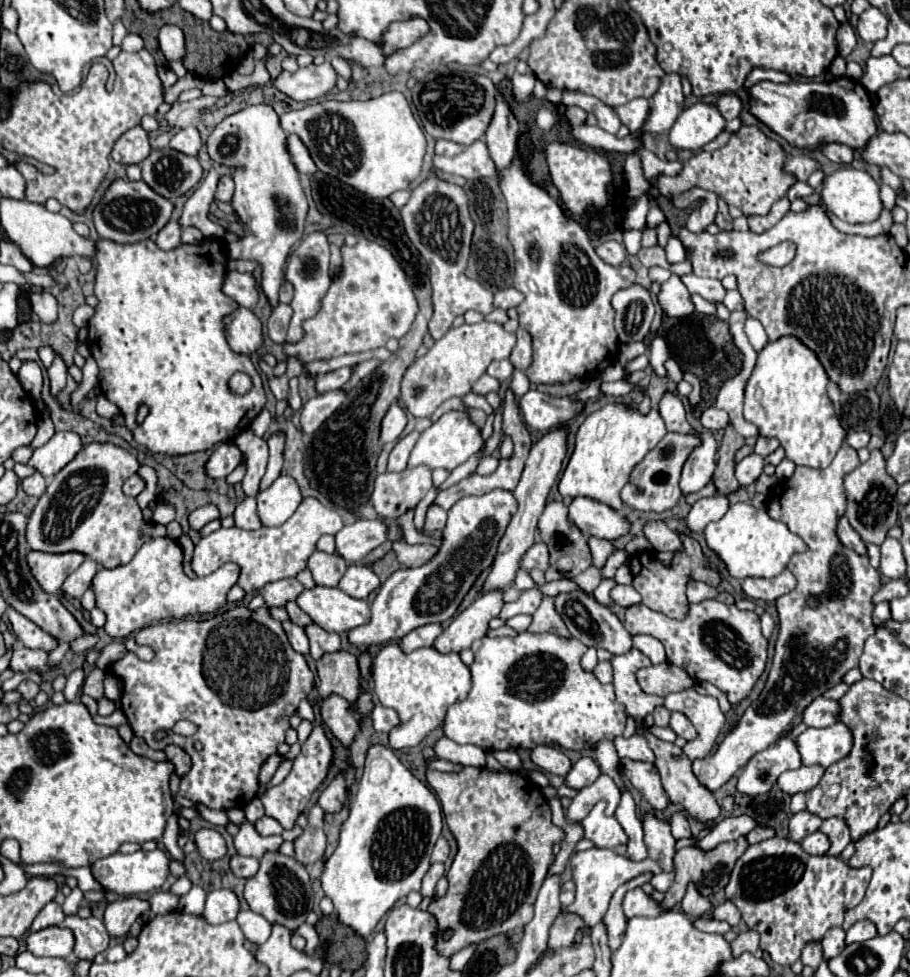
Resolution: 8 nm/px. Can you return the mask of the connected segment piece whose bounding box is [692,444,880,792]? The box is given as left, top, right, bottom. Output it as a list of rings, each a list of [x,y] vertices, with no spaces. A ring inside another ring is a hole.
[[[842,446],[832,460],[832,464],[824,470],[804,468],[798,466],[794,476],[786,482],[782,482],[774,494],[768,500],[768,512],[772,518],[784,522],[792,532],[796,532],[806,544],[808,552],[794,554],[794,558],[788,564],[788,570],[796,576],[798,586],[780,596],[776,600],[776,610],[780,618],[780,630],[776,638],[776,652],[772,660],[772,668],[766,680],[766,686],[758,700],[746,708],[744,716],[740,718],[738,726],[724,738],[724,742],[718,746],[716,754],[710,754],[702,760],[692,762],[692,770],[698,776],[698,780],[710,790],[718,790],[722,784],[726,784],[756,752],[766,750],[766,746],[774,744],[778,738],[788,736],[790,730],[802,722],[802,712],[806,708],[808,692],[816,692],[816,698],[822,696],[832,686],[840,684],[848,670],[858,666],[858,658],[862,654],[862,646],[870,634],[874,634],[876,626],[872,622],[872,596],[880,590],[880,574],[868,564],[868,556],[860,556],[854,550],[846,548],[842,542],[838,542],[838,536],[834,534],[834,526],[838,518],[846,510],[846,492],[844,492],[844,476],[850,474],[854,468],[860,466],[858,452],[850,446]]]

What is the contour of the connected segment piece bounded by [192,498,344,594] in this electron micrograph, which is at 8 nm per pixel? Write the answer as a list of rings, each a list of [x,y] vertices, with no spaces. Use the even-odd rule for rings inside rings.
[[[304,498],[298,510],[282,526],[262,526],[254,532],[240,528],[220,528],[210,536],[204,536],[194,548],[192,570],[196,576],[206,576],[226,562],[236,562],[242,568],[240,588],[244,588],[248,594],[254,594],[260,592],[266,582],[298,576],[302,570],[306,570],[306,562],[314,552],[318,538],[324,534],[336,534],[342,530],[342,526],[342,516],[334,508],[326,508],[316,498]]]

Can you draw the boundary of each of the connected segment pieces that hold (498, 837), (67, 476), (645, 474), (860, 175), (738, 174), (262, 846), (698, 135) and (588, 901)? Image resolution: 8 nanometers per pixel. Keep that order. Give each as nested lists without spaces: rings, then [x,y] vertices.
[[[470,766],[458,774],[428,770],[426,778],[428,786],[440,798],[444,820],[458,842],[458,854],[446,874],[450,888],[444,898],[438,898],[428,908],[428,912],[436,916],[440,930],[454,930],[450,940],[438,940],[440,954],[452,956],[464,946],[480,944],[482,940],[496,934],[516,932],[524,928],[526,922],[530,922],[534,916],[534,898],[554,862],[552,846],[554,842],[562,840],[564,830],[552,824],[548,800],[542,796],[538,784],[534,784],[530,778],[522,778],[520,774],[492,772],[488,768]]]
[[[110,442],[86,444],[74,460],[50,480],[44,496],[32,510],[26,526],[28,546],[32,550],[56,554],[78,550],[104,568],[130,562],[144,542],[166,534],[164,526],[146,524],[136,498],[130,498],[120,490],[138,468],[136,456],[124,448]]]
[[[668,432],[650,454],[634,468],[634,474],[630,474],[630,482],[622,488],[622,500],[628,508],[634,510],[654,510],[654,512],[664,512],[670,510],[678,498],[682,496],[680,492],[680,472],[690,456],[690,452],[700,446],[700,438],[696,434],[680,434],[680,432]]]
[[[852,166],[838,168],[834,174],[826,176],[824,184],[822,184],[820,198],[822,198],[822,204],[826,206],[826,210],[830,210],[834,216],[838,216],[840,220],[846,220],[850,224],[874,222],[874,220],[878,220],[878,216],[882,212],[880,188],[878,188],[876,180],[868,172],[856,170]]]
[[[742,126],[738,132],[730,134],[726,146],[714,152],[698,152],[684,160],[684,168],[676,176],[660,176],[656,186],[662,196],[672,198],[694,186],[716,192],[726,200],[728,206],[740,208],[746,216],[750,214],[768,214],[770,206],[780,200],[786,190],[794,184],[790,174],[782,172],[786,160],[784,150],[778,142],[768,140],[756,126]]]
[[[230,808],[226,814],[228,814],[228,820],[240,828],[234,838],[234,846],[236,846],[238,854],[262,858],[268,852],[280,852],[280,846],[284,842],[282,836],[266,836],[266,838],[260,836],[252,828],[252,824],[246,820],[244,810],[240,810],[240,808]]]
[[[694,104],[680,112],[670,128],[670,144],[676,150],[696,152],[724,130],[724,118],[714,104]]]
[[[590,848],[584,852],[574,852],[574,856],[570,858],[570,864],[574,874],[574,884],[576,884],[576,900],[566,910],[582,916],[588,926],[594,926],[602,920],[602,916],[608,910],[610,896],[620,884],[628,882],[630,878],[642,872],[652,872],[652,874],[662,872],[658,862],[654,862],[652,858],[646,858],[642,862],[632,862],[632,860],[626,860],[624,856],[618,856],[614,850],[606,850],[606,848]]]

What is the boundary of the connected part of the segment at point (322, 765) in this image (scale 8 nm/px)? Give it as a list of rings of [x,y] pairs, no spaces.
[[[314,726],[312,734],[308,736],[308,740],[302,744],[302,750],[300,754],[294,758],[294,768],[290,770],[290,774],[278,784],[278,786],[272,786],[268,788],[264,794],[262,794],[262,804],[264,804],[264,810],[266,810],[266,816],[270,818],[276,818],[284,830],[292,830],[294,828],[294,822],[296,818],[304,812],[304,808],[308,806],[310,802],[310,796],[312,792],[322,784],[322,780],[326,778],[326,772],[328,772],[328,766],[330,766],[330,760],[332,760],[332,746],[322,730],[322,726]]]

